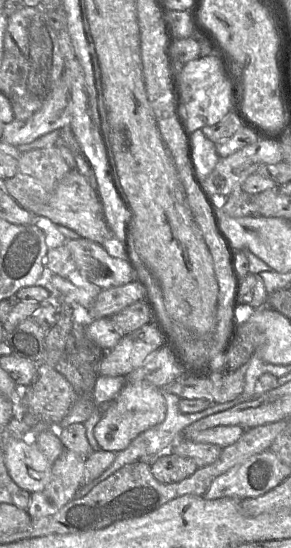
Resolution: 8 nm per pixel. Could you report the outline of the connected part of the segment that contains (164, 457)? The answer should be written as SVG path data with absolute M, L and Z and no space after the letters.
M165 452L153 460L151 472L157 481L171 484L188 478L199 468L193 459Z

